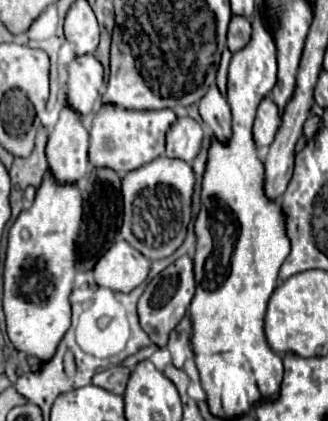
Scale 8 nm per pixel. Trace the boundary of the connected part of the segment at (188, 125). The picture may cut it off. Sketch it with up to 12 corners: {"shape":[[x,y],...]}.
{"shape":[[178,117],[166,137],[166,157],[192,163],[202,127]]}

